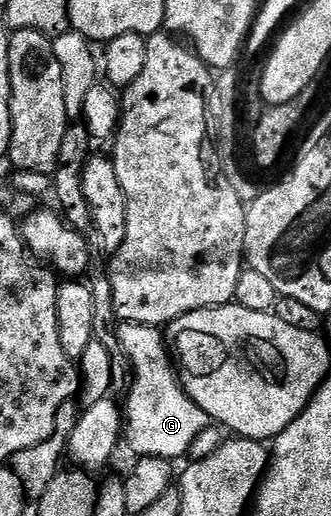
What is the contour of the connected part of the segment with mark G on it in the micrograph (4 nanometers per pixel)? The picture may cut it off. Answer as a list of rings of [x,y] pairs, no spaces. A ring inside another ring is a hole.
[[[121,323],[116,331],[125,357],[129,357],[134,366],[134,380],[130,388],[124,416],[126,444],[129,444],[136,452],[137,457],[169,458],[171,460],[178,460],[178,457],[182,455],[185,457],[189,453],[196,436],[209,427],[210,419],[183,389],[174,367],[165,333],[159,327],[134,323]]]

